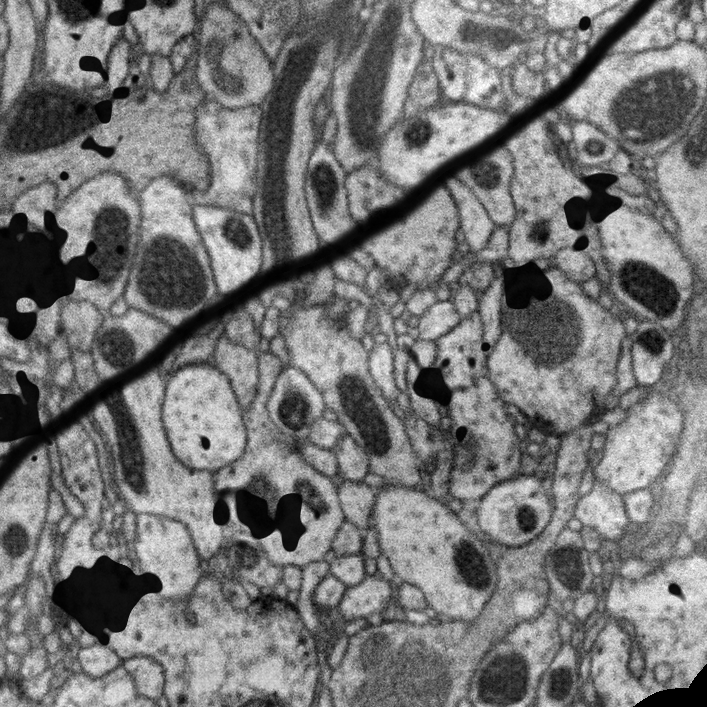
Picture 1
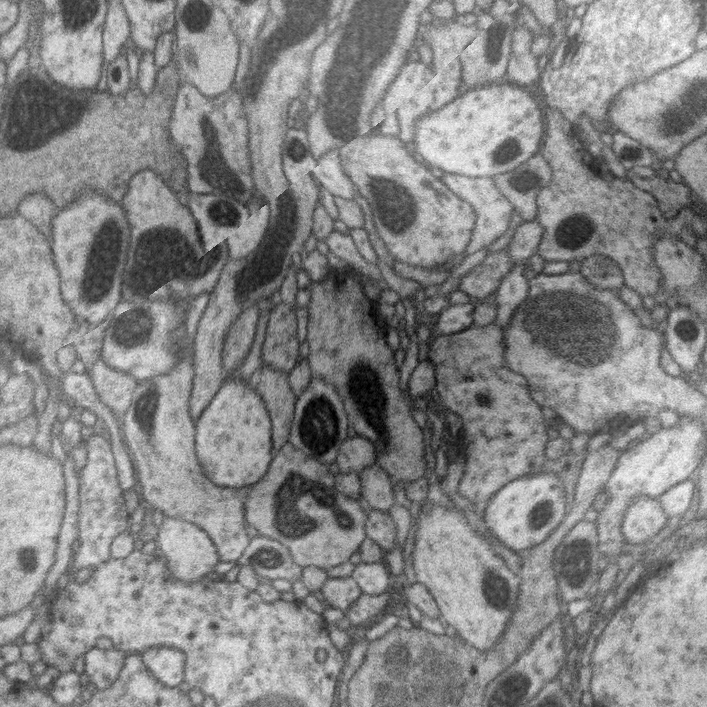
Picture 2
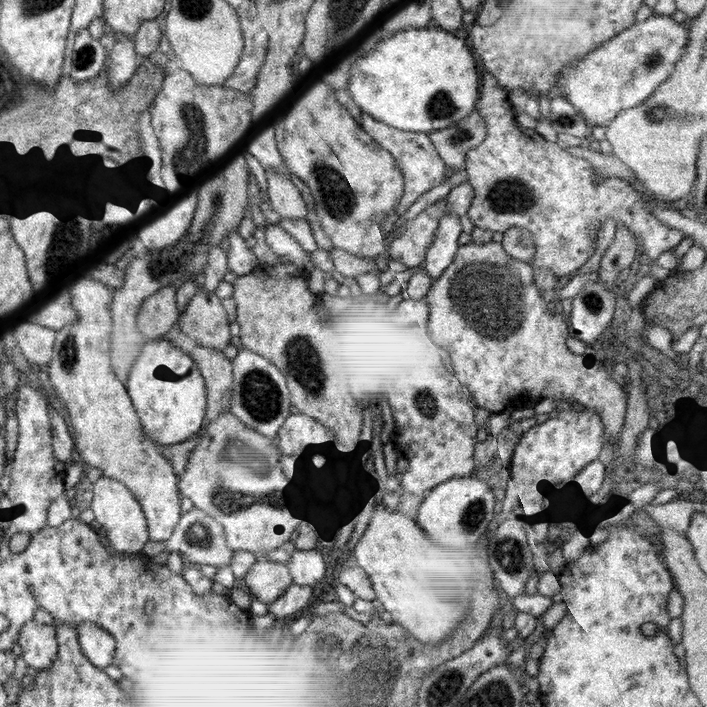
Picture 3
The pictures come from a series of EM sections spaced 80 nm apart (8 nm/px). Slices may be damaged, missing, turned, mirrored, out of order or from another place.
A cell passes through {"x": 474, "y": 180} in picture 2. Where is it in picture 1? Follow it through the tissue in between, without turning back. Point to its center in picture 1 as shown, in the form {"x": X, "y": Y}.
{"x": 476, "y": 225}

